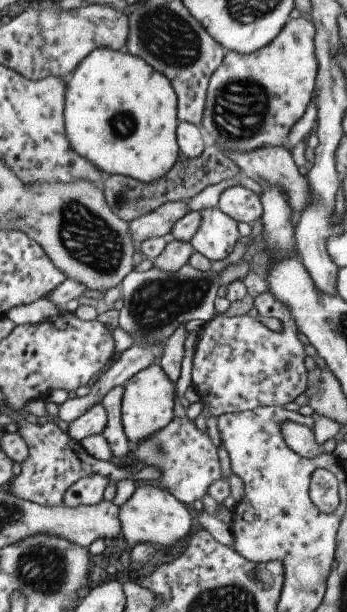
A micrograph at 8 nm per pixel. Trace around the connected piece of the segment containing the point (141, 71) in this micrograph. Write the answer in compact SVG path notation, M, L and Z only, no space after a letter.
M101 47L93 50L66 78L64 122L71 148L106 176L125 175L141 182L165 176L180 156L176 128L178 104L171 81L139 56Z

